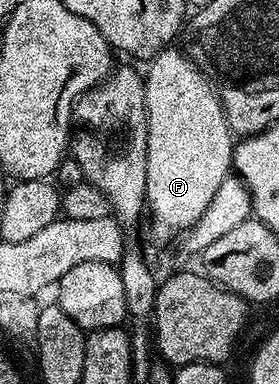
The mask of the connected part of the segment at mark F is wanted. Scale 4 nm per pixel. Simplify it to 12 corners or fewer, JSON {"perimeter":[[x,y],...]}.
{"perimeter":[[176,46],[147,65],[146,200],[189,226],[233,171],[213,81]]}

